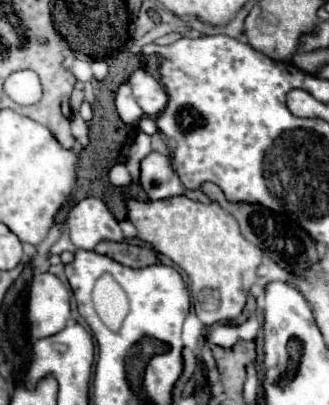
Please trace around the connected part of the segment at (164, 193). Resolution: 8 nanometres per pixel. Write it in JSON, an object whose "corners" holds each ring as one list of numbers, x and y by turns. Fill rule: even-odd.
{"corners":[[149,153,141,161,141,187,149,199,169,199,183,193,183,185,171,169,169,157,159,153]]}

